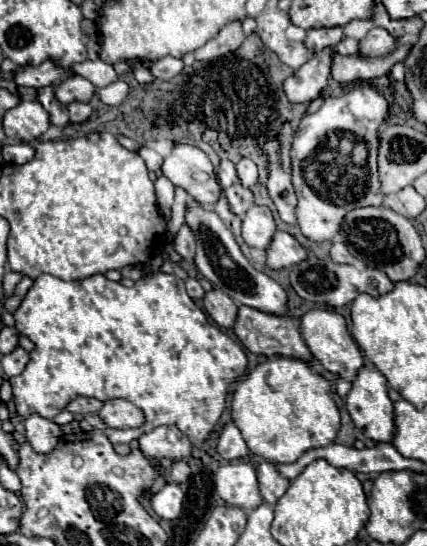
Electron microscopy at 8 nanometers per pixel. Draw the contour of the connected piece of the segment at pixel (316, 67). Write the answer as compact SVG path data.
M326 48L326 52L316 52L314 58L310 58L290 78L284 80L284 92L292 104L312 102L322 92L330 76L330 56L332 54L334 50L330 48Z

